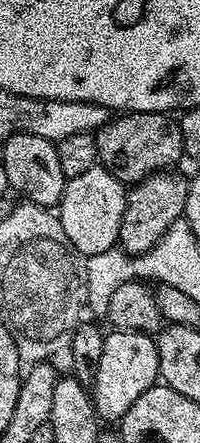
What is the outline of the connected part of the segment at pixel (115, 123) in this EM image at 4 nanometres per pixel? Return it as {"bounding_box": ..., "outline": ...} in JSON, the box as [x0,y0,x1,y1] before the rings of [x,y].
{"bounding_box":[94,112,184,185],"outline":[[[128,112],[108,119],[94,133],[98,163],[109,169],[123,185],[138,184],[154,172],[166,172],[184,159],[179,121],[165,112]]]}

